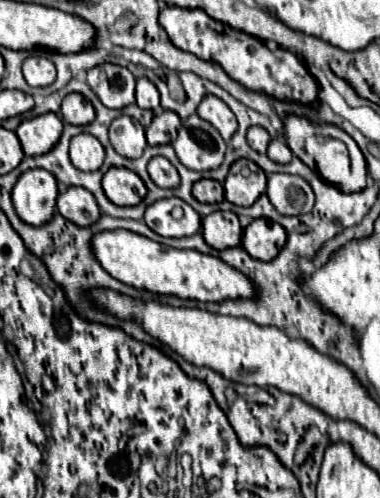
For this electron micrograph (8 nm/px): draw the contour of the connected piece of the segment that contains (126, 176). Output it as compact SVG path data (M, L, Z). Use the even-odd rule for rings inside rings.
M109 168L103 176L103 190L117 206L135 206L147 194L143 180L129 168Z

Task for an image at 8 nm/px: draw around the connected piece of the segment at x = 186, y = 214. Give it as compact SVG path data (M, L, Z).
M173 196L151 204L145 210L145 224L161 236L183 238L199 232L201 216L187 202Z

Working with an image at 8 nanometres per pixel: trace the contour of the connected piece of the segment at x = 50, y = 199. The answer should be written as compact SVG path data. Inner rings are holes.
M31 168L17 178L11 190L11 202L23 222L39 226L51 220L57 194L59 188L55 176L43 168Z

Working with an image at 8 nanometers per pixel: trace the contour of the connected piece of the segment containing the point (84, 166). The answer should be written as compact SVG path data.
M83 132L71 138L69 158L73 166L79 170L99 170L105 158L105 150L95 136Z

